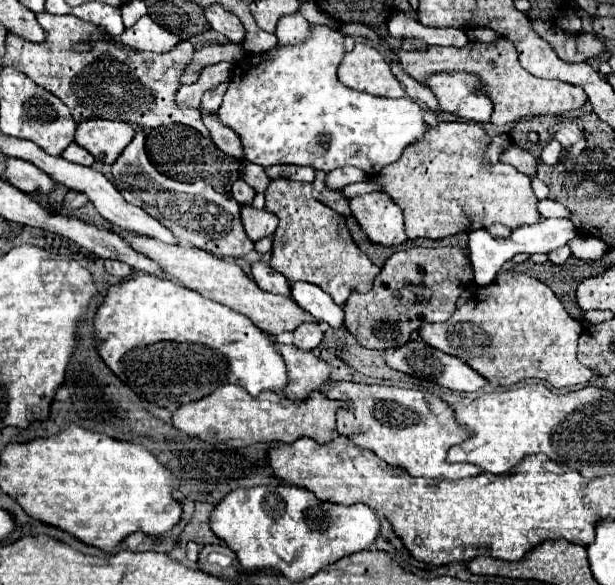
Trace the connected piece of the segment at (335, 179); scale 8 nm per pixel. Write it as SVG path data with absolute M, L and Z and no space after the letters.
M347 166L347 168L339 168L339 170L329 172L327 178L325 178L325 184L327 184L329 190L343 190L343 188L349 186L349 184L365 182L365 180L367 180L367 176L365 176L363 170Z

